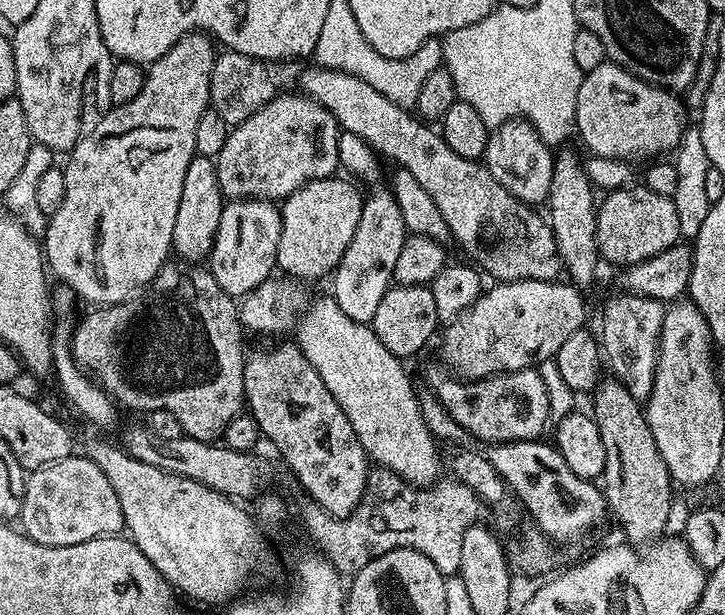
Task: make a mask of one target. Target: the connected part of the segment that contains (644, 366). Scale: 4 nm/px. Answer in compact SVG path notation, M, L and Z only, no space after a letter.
M627 290L621 296L612 296L604 308L604 333L599 333L606 364L612 367L611 375L635 400L647 401L656 377L656 364L660 361L660 335L665 305L649 296L636 296Z

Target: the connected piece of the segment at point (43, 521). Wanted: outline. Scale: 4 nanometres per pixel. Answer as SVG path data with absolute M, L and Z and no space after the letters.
M73 454L27 477L18 524L24 535L39 544L74 546L90 538L117 535L124 528L124 515L106 474L87 455Z

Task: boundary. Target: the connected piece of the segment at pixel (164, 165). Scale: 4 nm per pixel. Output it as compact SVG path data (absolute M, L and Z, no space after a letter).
M189 32L178 42L174 42L174 46L170 46L170 50L166 50L166 54L162 54L162 58L147 65L144 85L138 98L109 108L107 114L96 123L94 130L87 132L77 142L75 148L71 149L70 155L67 157L67 159L69 158L68 164L63 165L64 177L66 178L66 198L62 198L62 206L58 206L56 213L48 217L48 226L42 237L42 251L51 275L55 279L57 276L61 280L60 284L75 293L81 301L82 299L89 300L89 305L107 306L122 302L132 293L146 287L158 274L158 270L169 263L170 253L173 251L174 218L178 218L178 202L182 198L182 182L186 179L186 166L190 166L190 162L197 155L194 134L198 130L198 118L202 118L204 111L210 107L208 103L210 74L218 55L217 49L212 49L211 43L213 44L213 41L203 32Z

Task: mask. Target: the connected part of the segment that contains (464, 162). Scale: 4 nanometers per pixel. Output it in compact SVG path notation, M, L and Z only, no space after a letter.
M311 67L301 74L299 91L303 95L311 96L314 102L318 102L326 110L330 110L336 123L347 135L362 138L362 142L369 144L373 152L384 158L389 156L394 162L393 165L410 170L410 174L414 174L414 179L425 188L426 194L434 198L434 206L438 206L442 218L446 218L451 239L453 241L456 239L473 256L471 259L485 273L488 271L493 276L491 278L493 281L556 280L561 275L560 255L556 253L554 234L547 219L541 213L539 216L536 213L539 211L535 207L514 198L514 194L510 194L506 186L502 186L502 182L498 182L498 178L494 178L494 174L490 174L490 170L484 167L483 163L462 158L462 154L454 154L454 150L446 146L443 135L437 129L436 132L432 129L435 127L429 126L402 105L396 105L386 98L386 94L374 90L369 83L352 74L343 73L342 70Z

